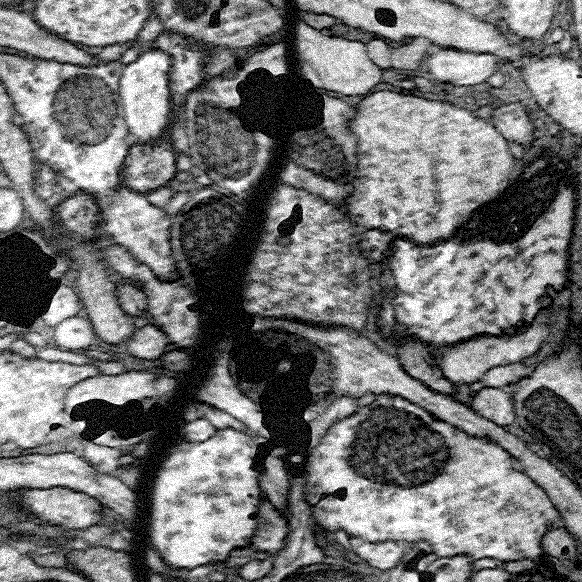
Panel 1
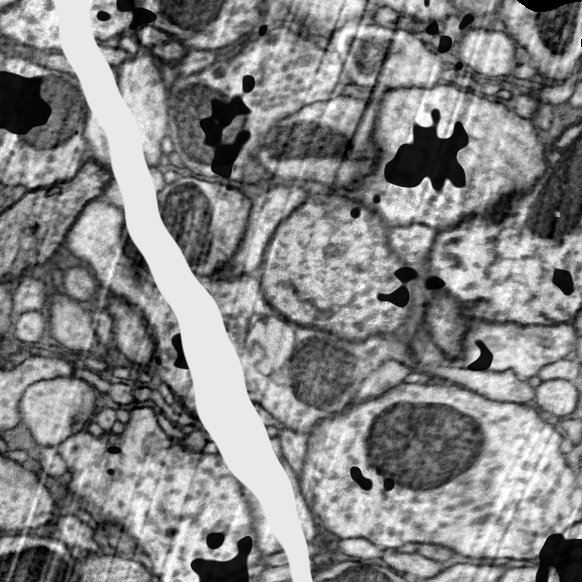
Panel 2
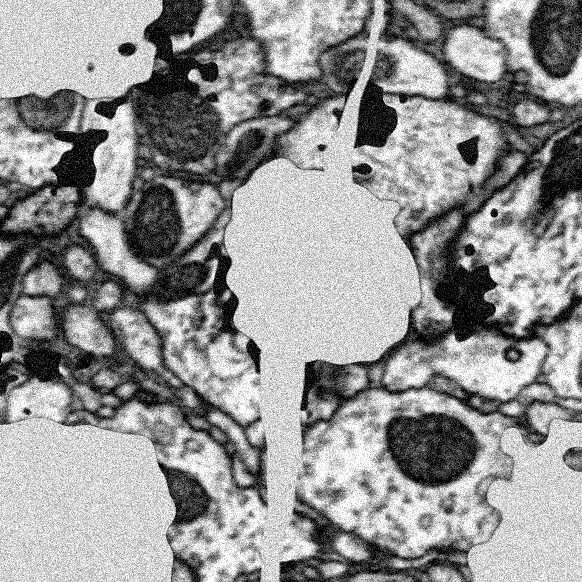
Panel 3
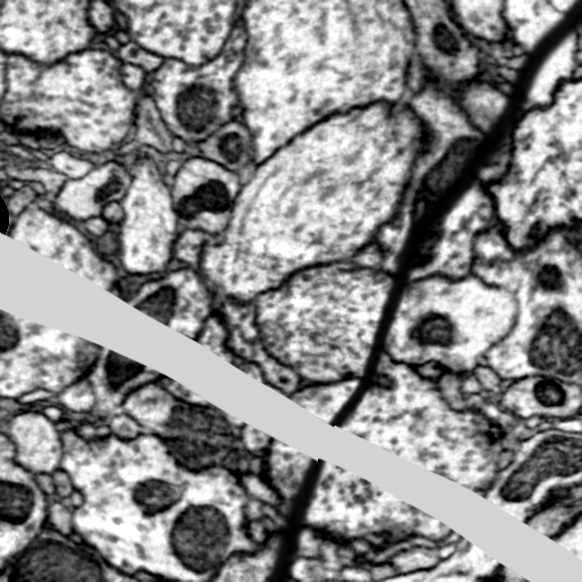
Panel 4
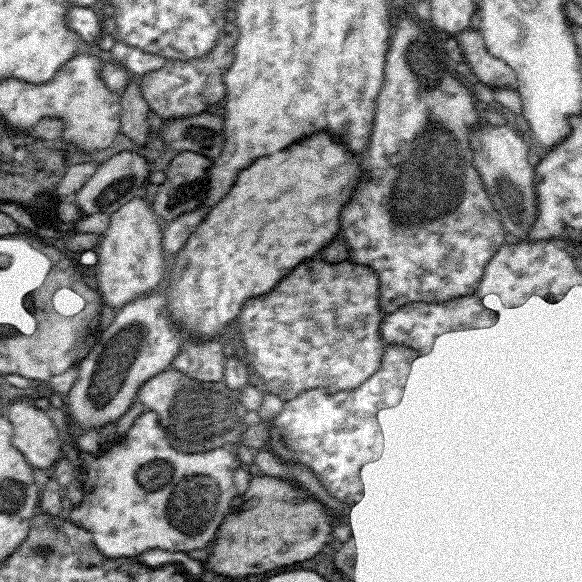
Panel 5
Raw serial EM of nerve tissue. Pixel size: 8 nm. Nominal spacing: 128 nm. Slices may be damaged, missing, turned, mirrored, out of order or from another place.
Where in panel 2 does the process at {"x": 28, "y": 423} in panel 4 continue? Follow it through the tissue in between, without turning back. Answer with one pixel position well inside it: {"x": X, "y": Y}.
{"x": 54, "y": 410}

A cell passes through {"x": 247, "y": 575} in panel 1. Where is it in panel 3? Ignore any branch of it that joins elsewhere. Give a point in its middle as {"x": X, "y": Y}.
{"x": 330, "y": 570}

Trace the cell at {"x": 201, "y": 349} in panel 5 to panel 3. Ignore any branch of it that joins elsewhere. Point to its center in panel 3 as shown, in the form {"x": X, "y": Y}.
{"x": 139, "y": 338}

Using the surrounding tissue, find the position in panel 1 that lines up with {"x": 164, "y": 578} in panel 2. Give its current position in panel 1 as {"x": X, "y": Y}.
{"x": 161, "y": 562}

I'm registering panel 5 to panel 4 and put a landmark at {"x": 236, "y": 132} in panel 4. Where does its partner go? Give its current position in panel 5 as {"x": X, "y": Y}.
{"x": 225, "y": 130}

